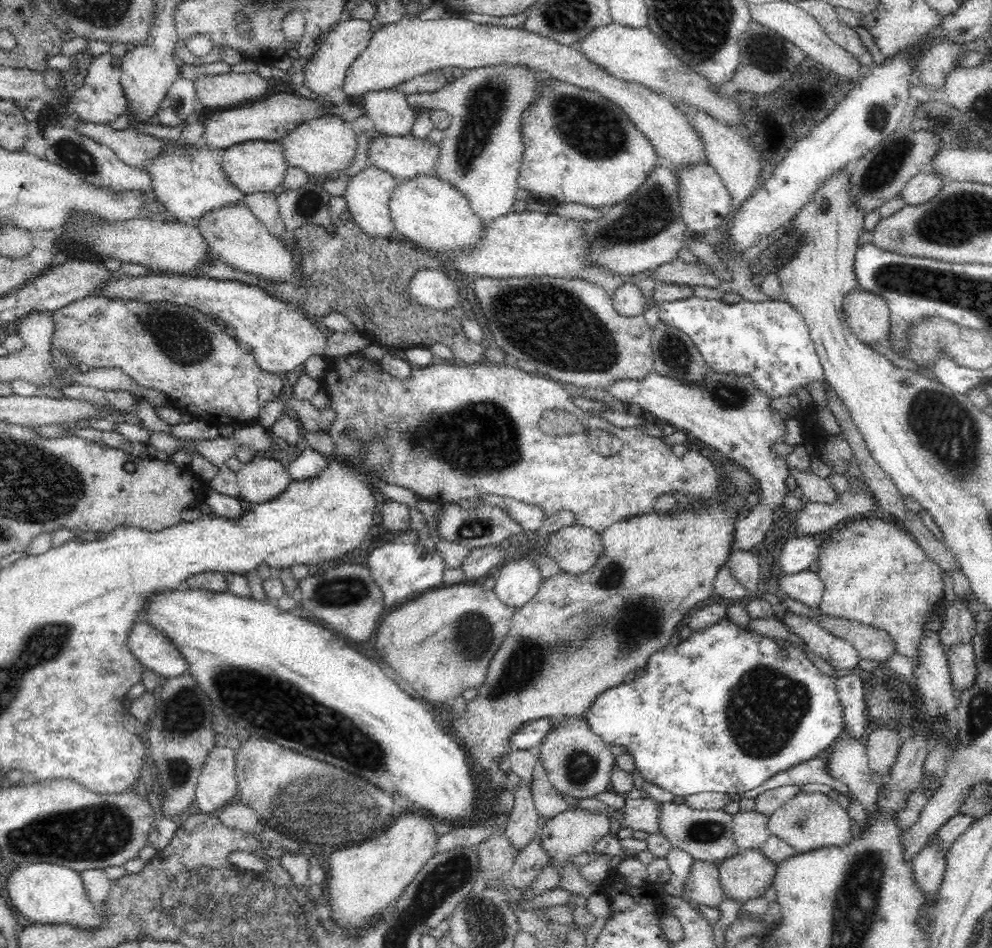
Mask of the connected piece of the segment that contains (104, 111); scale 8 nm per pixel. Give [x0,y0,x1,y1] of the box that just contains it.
[62,52,127,125]

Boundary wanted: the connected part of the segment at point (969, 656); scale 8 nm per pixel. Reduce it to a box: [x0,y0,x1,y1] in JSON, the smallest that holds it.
[946,644,975,691]

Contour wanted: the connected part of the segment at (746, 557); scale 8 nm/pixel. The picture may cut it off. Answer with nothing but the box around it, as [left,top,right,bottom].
[726,551,762,593]

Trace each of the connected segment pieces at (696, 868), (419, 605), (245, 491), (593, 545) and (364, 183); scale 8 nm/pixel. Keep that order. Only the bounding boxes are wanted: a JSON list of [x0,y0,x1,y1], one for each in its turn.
[[683,861,724,908],[376,585,513,710],[236,456,291,506],[545,524,602,576],[344,166,400,239]]

